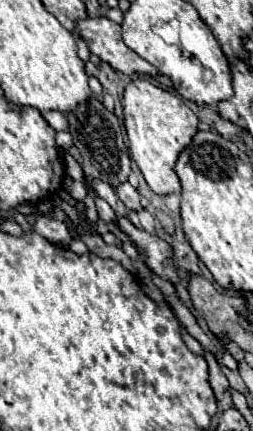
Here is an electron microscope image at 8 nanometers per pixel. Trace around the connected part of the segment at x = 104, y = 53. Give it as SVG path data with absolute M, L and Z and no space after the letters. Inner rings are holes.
M88 17L84 21L78 21L76 29L80 31L80 37L88 43L90 51L108 65L112 65L112 69L126 75L160 75L160 71L154 65L150 65L146 59L142 59L138 53L124 45L118 23L112 23L106 17Z

